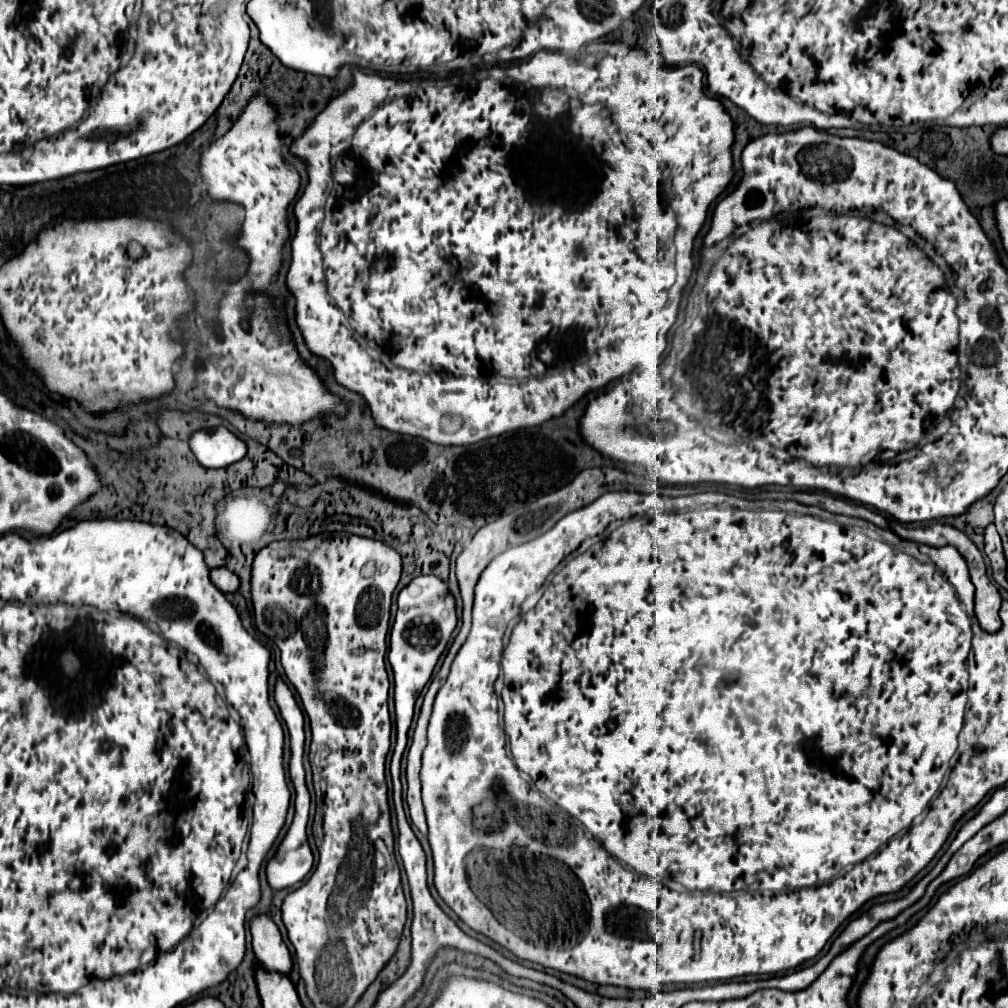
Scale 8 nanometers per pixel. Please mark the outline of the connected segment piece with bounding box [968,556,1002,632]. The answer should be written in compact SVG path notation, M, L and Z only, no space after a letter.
M970 556L968 568L970 568L972 584L976 586L976 618L986 632L996 632L1002 626L1000 616L998 616L998 610L1002 604L1000 592L986 574L984 558Z

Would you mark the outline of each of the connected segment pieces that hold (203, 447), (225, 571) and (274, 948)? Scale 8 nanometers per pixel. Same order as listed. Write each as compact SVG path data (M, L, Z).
M224 426L200 430L188 444L206 468L224 468L246 456L246 444Z
M226 566L210 568L210 580L222 592L236 592L238 586L240 586L238 576L230 568L226 568Z
M256 914L250 920L250 934L252 934L252 948L258 962L266 970L288 974L292 968L292 958L270 914Z

